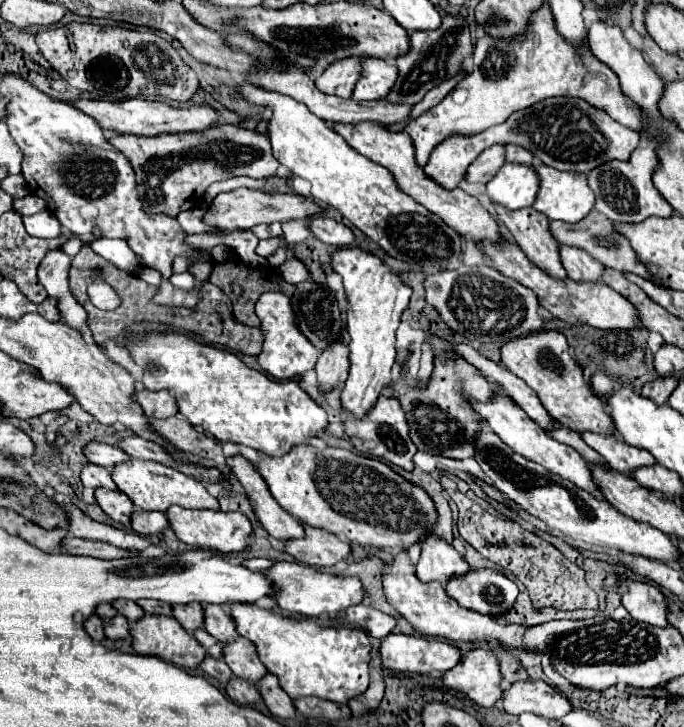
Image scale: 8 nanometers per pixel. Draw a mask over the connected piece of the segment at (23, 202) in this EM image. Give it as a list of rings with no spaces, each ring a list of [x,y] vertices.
[[[27,194],[23,198],[17,198],[13,202],[13,210],[21,216],[31,216],[35,212],[43,212],[47,210],[47,202],[41,198],[41,196],[35,196],[35,194]]]

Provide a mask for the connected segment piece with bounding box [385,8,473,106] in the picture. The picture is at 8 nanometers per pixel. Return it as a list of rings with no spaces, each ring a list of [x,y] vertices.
[[[437,8],[443,16],[443,24],[437,30],[417,30],[409,36],[409,52],[403,58],[397,58],[399,78],[389,94],[389,102],[397,104],[417,104],[423,100],[423,96],[437,84],[445,82],[445,78],[451,78],[457,74],[457,66],[465,62],[473,54],[473,44],[469,36],[467,22],[461,22],[453,16],[447,16],[441,8]]]

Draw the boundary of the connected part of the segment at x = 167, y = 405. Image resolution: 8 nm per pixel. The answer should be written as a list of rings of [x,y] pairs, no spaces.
[[[143,390],[143,392],[135,394],[135,400],[141,404],[145,416],[149,416],[149,418],[165,420],[179,412],[175,398],[167,390],[159,390],[159,392]]]

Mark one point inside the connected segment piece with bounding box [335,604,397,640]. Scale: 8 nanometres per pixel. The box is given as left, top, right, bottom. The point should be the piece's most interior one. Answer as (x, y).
(378, 624)

